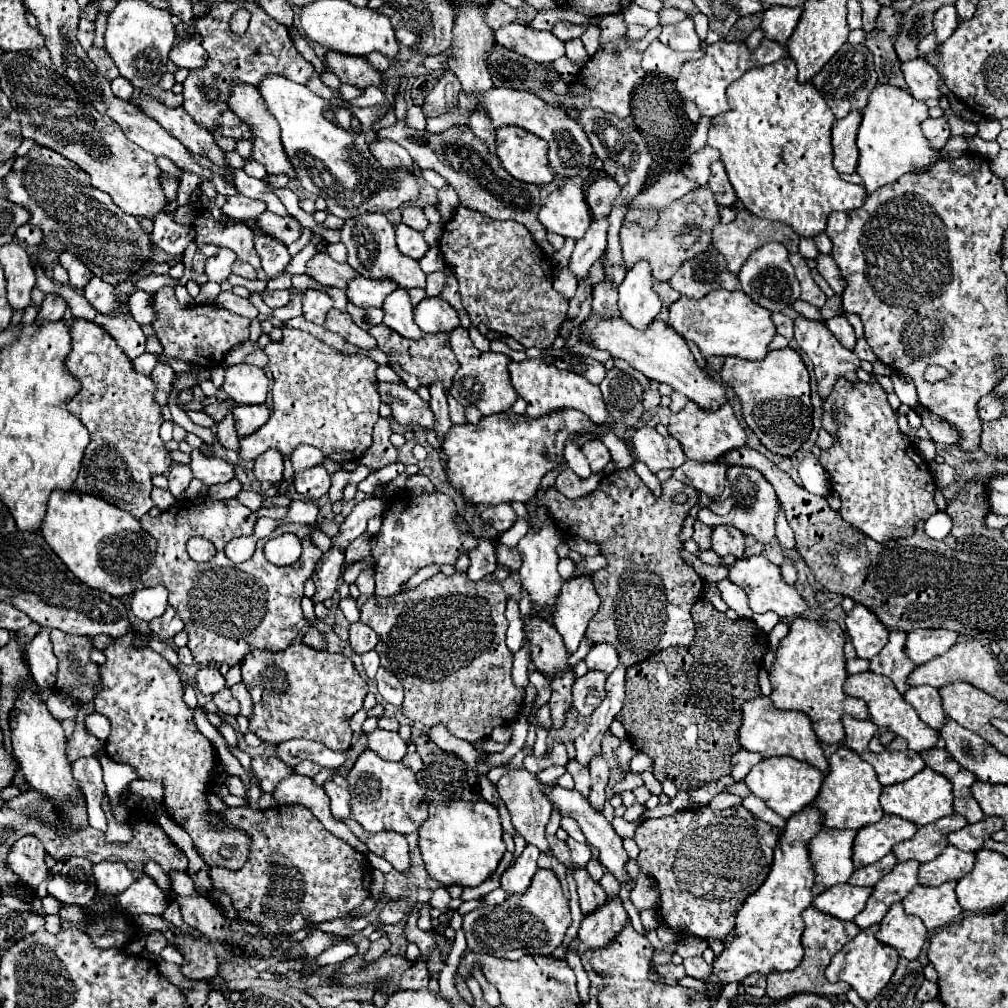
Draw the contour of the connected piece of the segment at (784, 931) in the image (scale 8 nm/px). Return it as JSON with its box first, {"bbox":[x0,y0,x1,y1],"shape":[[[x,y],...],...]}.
{"bbox":[707,805,825,997],"shape":[[[809,805],[785,823],[781,839],[775,847],[775,859],[773,859],[771,871],[765,879],[763,887],[759,887],[753,895],[749,895],[749,899],[745,899],[743,907],[737,913],[735,935],[725,941],[725,951],[715,957],[715,963],[713,963],[715,973],[711,975],[711,981],[707,983],[707,997],[717,997],[717,993],[721,991],[721,985],[727,985],[731,981],[743,981],[751,973],[765,973],[767,975],[773,969],[791,971],[799,965],[799,961],[803,957],[801,935],[803,935],[803,929],[805,929],[805,921],[801,919],[801,913],[813,903],[811,889],[815,885],[813,861],[809,857],[809,839],[813,839],[813,835],[825,827],[823,821],[825,821],[825,815],[821,815],[821,811],[817,811],[815,805]]]}

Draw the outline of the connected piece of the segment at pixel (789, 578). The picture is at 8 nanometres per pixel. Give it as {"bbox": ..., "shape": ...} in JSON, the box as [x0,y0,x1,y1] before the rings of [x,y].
{"bbox":[781,557,797,583],"shape":[[[785,557],[785,561],[781,563],[781,575],[787,583],[795,583],[797,581],[797,567],[795,567],[795,561]]]}

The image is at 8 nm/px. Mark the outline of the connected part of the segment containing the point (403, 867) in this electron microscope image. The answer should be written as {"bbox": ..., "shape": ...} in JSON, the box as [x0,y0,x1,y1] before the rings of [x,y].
{"bbox":[343,819,411,871],"shape":[[[347,819],[343,823],[349,825],[349,829],[369,847],[369,851],[385,857],[397,871],[407,871],[411,867],[409,845],[401,833],[381,831],[381,835],[369,835],[355,819]]]}

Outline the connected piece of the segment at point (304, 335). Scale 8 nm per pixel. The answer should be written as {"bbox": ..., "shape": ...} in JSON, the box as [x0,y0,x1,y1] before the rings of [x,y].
{"bbox":[239,329,379,465],"shape":[[[283,329],[281,341],[271,341],[263,349],[269,357],[269,369],[273,373],[273,411],[271,419],[259,427],[253,435],[241,439],[239,455],[241,459],[255,459],[265,449],[279,449],[283,457],[289,457],[299,445],[317,447],[327,459],[343,465],[349,461],[359,461],[361,455],[373,443],[373,427],[379,419],[379,395],[377,395],[377,363],[363,353],[343,353],[327,343],[315,339],[307,331]]]}

